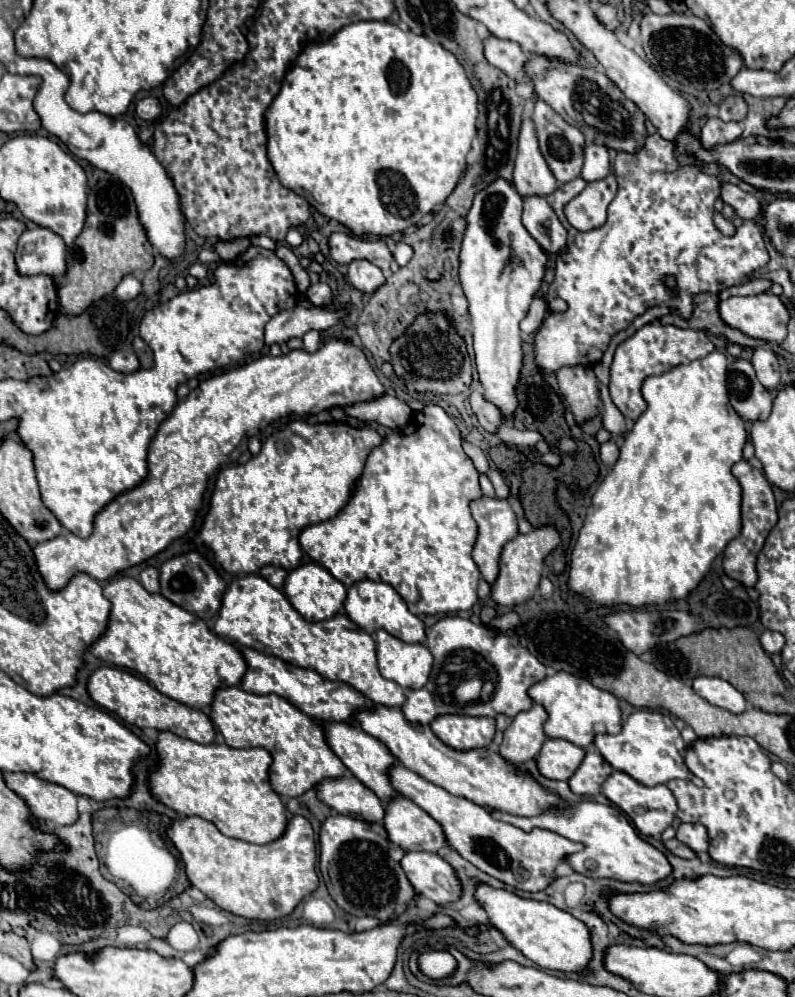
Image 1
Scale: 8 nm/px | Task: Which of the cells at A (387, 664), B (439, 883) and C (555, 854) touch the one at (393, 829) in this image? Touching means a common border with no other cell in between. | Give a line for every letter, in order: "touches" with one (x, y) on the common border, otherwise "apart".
A: apart
B: touches (422, 850)
C: touches (429, 814)

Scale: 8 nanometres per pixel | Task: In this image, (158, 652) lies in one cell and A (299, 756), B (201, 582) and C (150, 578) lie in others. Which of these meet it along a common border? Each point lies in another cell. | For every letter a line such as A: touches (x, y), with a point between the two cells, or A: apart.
A: touches (217, 690)
B: touches (183, 608)
C: touches (145, 588)

